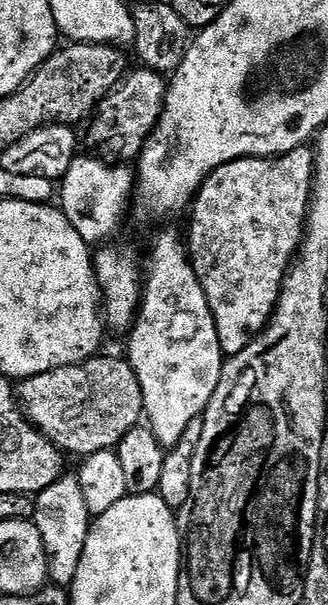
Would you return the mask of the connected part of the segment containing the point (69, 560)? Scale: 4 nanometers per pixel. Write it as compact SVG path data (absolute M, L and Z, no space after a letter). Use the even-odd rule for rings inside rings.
M65 475L59 477L46 491L35 494L36 516L34 524L38 527L38 535L42 535L44 550L48 556L48 575L51 584L71 587L74 583L74 575L78 575L78 563L82 560L82 551L86 547L88 533L92 530L93 516L88 512L86 499L82 496L82 483L79 476Z

